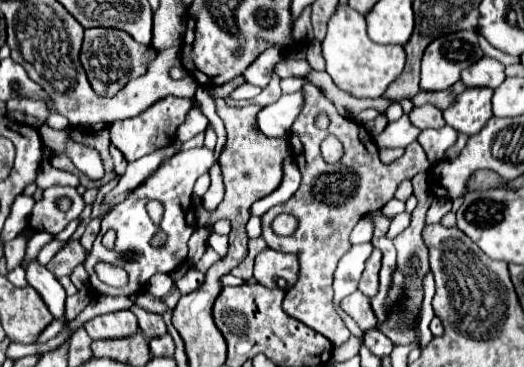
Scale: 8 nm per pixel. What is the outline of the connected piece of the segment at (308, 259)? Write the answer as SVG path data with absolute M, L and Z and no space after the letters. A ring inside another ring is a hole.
M306 84L302 90L304 90L304 110L300 112L300 116L292 124L292 132L290 132L292 156L300 168L302 182L300 182L300 188L296 190L296 194L288 202L270 208L262 216L262 238L274 250L284 250L284 252L296 254L298 262L300 262L298 280L286 292L286 298L284 298L286 314L304 322L312 330L320 332L336 346L334 348L337 348L350 338L350 330L346 328L340 314L334 310L332 274L334 274L336 264L342 258L342 254L350 248L348 236L364 214L382 208L388 200L392 200L398 184L404 178L412 180L418 172L422 172L424 168L430 168L430 162L428 162L422 146L418 142L412 142L406 148L402 158L398 158L392 164L382 164L378 158L378 148L376 148L372 136L360 124L356 124L350 118L340 116L336 112L334 104L328 102L316 86ZM320 112L326 112L330 118L328 130L320 130L314 124L314 120ZM326 134L338 136L338 140L344 146L344 158L334 166L326 164L320 154L320 142L326 138ZM278 214L292 214L298 220L298 226L292 236L274 234L272 220Z

